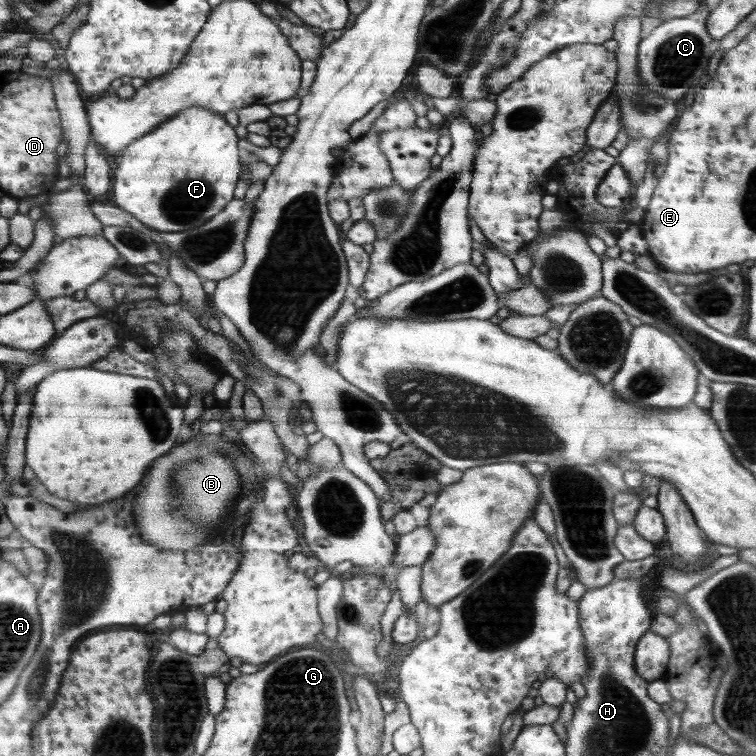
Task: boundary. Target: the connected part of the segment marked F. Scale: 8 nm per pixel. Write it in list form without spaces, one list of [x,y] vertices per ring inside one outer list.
[[[194,105],[134,139],[118,156],[115,165],[116,206],[132,214],[142,224],[156,227],[161,232],[192,230],[218,215],[224,204],[234,198],[234,188],[240,178],[238,136],[224,120],[224,114]]]

